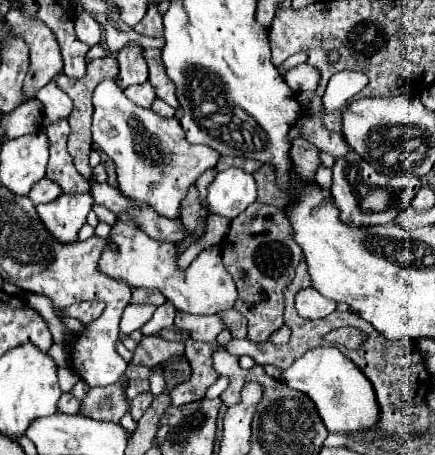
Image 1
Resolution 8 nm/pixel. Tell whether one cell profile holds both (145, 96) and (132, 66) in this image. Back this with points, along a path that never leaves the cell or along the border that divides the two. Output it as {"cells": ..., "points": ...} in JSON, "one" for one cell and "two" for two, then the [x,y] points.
{"cells":"two","points":[[125,90],[126,87],[131,87],[148,81]]}

